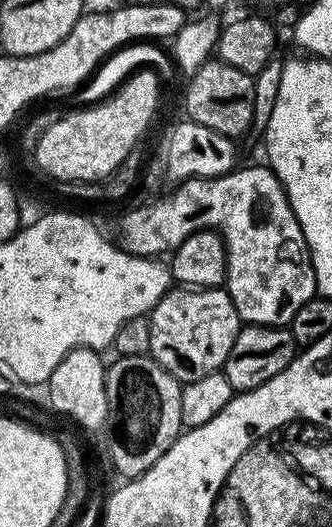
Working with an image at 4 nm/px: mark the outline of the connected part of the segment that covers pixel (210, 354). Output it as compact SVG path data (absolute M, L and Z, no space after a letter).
M223 286L172 287L149 313L150 320L151 333L147 336L147 344L151 347L151 359L156 360L174 380L183 384L197 382L197 378L205 378L205 374L220 371L229 358L229 350L233 350L233 342L241 327L235 304Z

